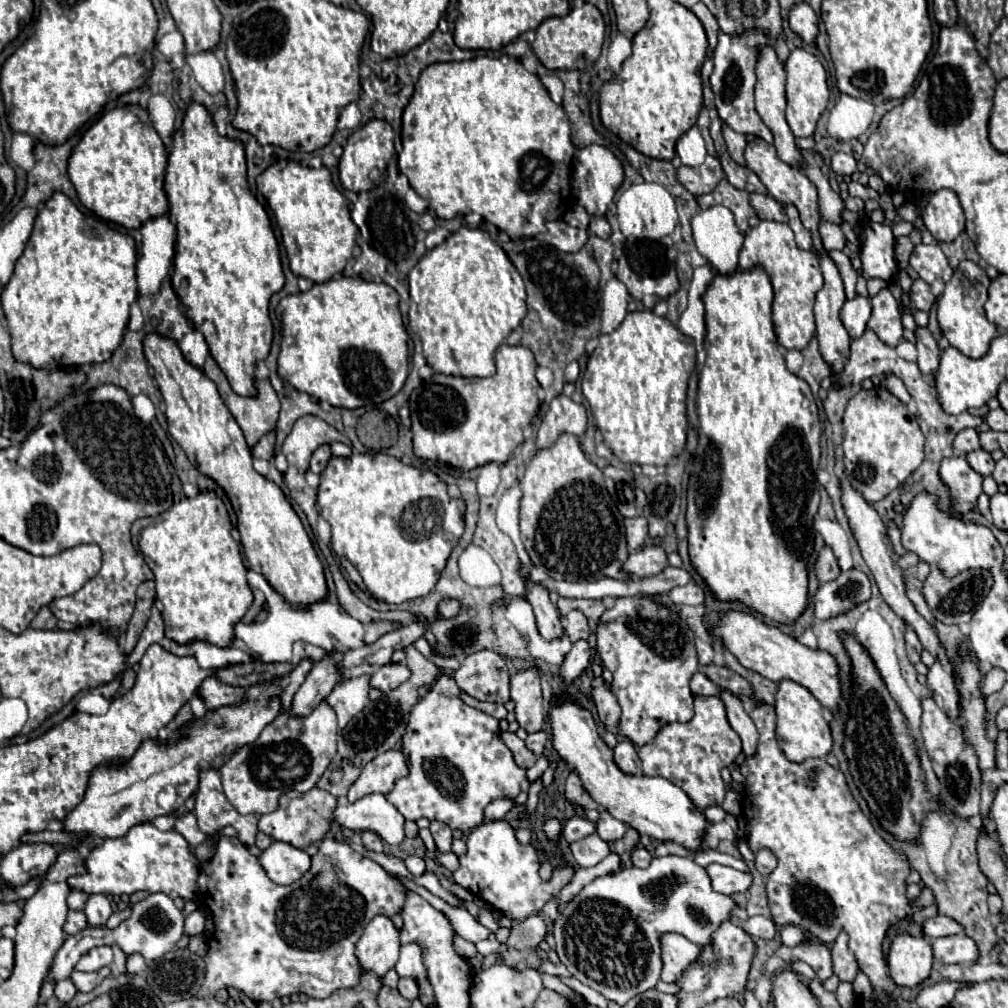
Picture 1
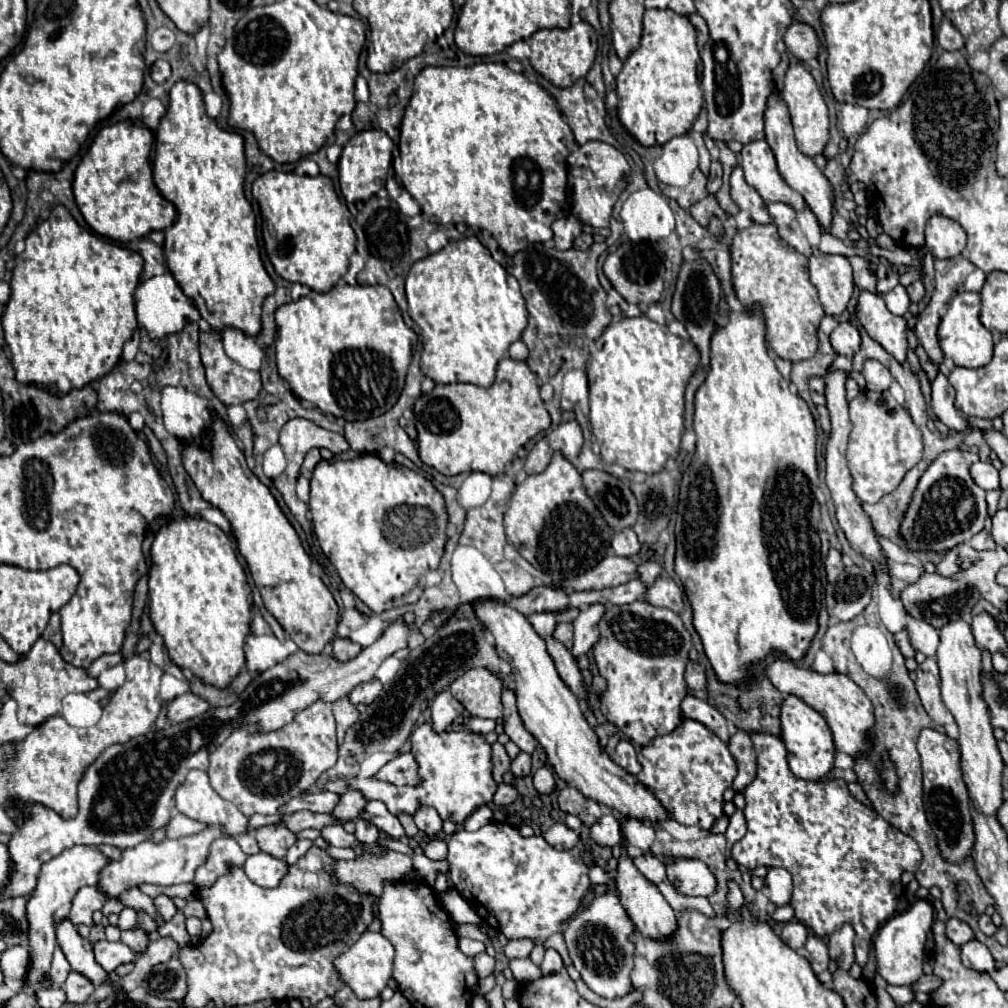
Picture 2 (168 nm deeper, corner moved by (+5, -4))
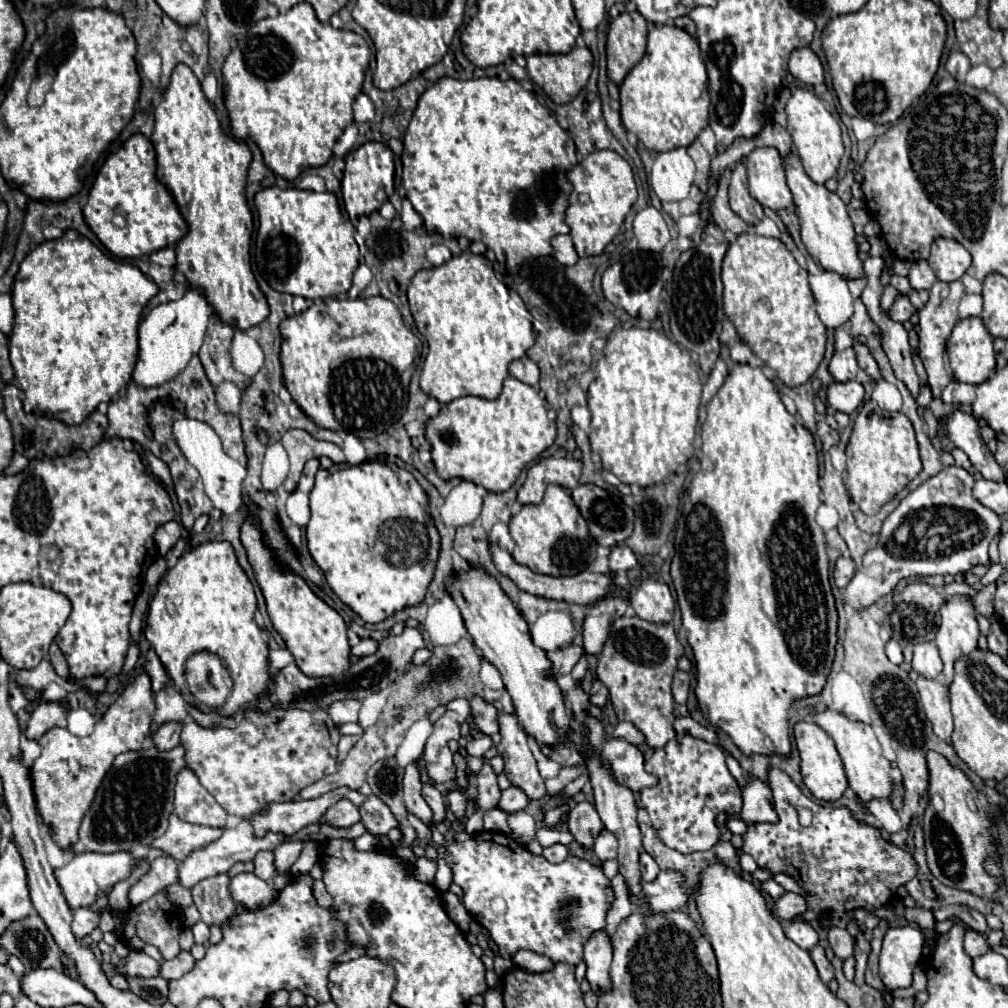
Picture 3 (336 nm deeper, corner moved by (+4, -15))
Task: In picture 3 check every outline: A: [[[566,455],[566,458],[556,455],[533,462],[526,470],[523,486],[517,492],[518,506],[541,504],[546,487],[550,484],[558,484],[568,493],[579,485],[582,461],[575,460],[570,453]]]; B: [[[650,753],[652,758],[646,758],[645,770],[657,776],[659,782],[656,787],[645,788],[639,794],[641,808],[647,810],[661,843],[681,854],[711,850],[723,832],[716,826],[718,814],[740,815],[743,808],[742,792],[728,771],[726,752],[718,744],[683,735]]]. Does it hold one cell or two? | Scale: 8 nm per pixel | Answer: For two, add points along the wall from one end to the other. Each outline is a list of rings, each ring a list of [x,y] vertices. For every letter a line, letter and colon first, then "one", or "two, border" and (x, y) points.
A: one
B: one

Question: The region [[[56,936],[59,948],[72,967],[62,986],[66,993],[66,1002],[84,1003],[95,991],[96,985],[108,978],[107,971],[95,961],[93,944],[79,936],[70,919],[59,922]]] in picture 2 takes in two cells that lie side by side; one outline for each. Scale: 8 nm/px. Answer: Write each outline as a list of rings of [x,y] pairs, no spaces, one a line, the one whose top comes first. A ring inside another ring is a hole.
[[[70,919],[59,922],[56,936],[57,944],[65,953],[73,971],[82,973],[94,985],[100,985],[100,982],[108,978],[107,971],[95,961],[93,944],[79,936],[76,926],[73,926]]]
[[[71,970],[62,988],[66,993],[66,1002],[84,1003],[95,991],[96,985],[82,973]]]

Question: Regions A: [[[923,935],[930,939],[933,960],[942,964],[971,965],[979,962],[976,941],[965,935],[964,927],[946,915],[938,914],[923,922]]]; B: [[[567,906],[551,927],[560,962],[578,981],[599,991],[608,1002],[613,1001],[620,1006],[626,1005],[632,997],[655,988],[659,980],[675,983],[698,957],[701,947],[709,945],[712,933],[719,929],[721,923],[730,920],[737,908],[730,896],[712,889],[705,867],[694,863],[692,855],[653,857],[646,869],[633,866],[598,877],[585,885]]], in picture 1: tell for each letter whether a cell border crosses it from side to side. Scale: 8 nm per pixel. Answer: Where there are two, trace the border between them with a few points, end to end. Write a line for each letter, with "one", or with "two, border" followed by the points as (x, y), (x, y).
A: two, border (963, 932), (948, 936), (938, 936), (930, 940)
B: two, border (701, 946), (681, 933), (665, 932), (659, 938), (661, 979)

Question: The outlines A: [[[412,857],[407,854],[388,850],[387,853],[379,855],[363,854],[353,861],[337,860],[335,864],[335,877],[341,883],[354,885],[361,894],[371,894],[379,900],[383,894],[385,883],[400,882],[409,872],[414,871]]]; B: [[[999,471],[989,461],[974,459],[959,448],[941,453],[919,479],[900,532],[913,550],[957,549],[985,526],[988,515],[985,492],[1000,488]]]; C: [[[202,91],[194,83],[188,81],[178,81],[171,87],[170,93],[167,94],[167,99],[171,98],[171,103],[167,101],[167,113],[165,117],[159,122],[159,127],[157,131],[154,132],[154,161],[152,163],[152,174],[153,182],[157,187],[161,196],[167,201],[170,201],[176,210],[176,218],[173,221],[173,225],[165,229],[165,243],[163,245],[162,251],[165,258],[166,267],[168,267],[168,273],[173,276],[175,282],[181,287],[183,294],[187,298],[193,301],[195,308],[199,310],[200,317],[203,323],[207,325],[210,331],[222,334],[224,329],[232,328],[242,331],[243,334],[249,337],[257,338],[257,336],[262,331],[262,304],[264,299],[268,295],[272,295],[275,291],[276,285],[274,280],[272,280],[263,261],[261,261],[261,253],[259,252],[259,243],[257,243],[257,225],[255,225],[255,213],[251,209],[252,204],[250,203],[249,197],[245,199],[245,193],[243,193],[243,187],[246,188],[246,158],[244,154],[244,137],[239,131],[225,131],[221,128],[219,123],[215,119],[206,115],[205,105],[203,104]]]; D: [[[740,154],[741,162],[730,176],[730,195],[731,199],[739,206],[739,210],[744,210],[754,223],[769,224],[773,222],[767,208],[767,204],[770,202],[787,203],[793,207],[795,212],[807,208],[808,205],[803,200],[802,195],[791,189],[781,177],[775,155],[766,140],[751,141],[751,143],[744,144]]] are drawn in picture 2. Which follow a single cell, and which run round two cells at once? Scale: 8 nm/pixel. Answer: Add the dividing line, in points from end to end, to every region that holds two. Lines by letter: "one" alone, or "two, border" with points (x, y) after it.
A: one
B: two, border (973, 458), (969, 466), (969, 474), (985, 491)
C: one
D: two, border (738, 166), (743, 171), (744, 179), (766, 204)

